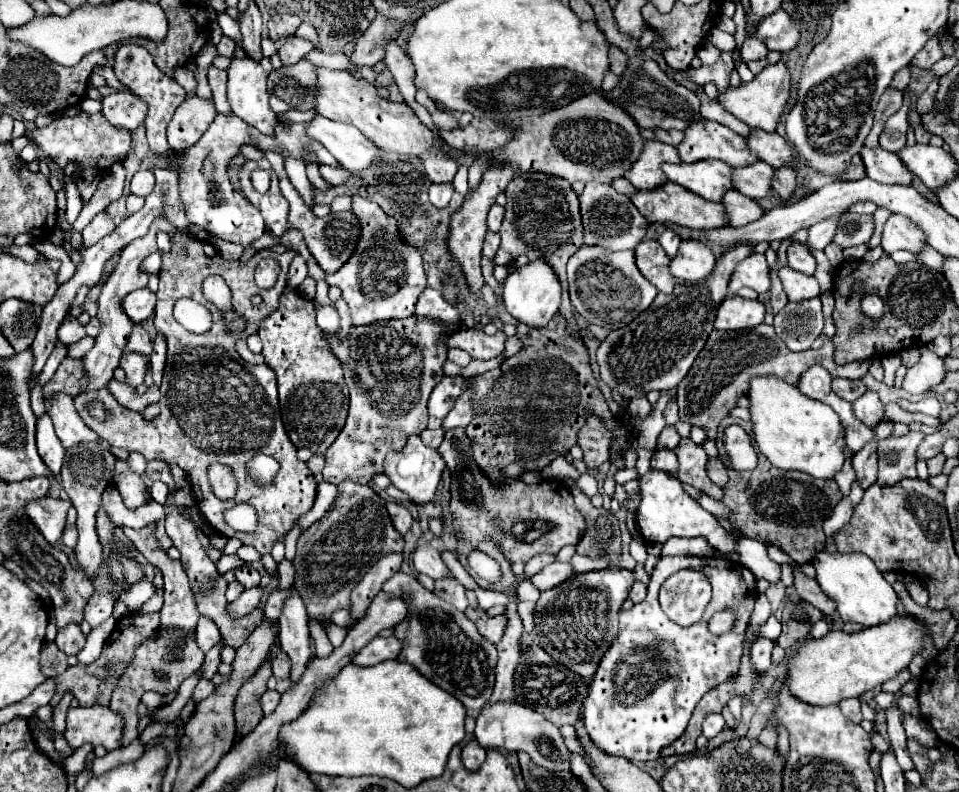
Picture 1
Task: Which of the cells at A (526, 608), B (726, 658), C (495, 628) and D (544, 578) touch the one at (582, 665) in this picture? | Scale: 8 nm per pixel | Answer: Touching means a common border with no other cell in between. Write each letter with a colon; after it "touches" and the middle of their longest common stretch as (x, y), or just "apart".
A: touches (533, 617)
B: touches (608, 648)
C: apart
D: touches (560, 584)

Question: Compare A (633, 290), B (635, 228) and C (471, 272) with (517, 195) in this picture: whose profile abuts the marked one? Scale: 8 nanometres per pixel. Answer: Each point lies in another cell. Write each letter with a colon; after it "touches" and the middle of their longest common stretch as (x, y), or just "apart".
A: touches (566, 278)
B: touches (580, 220)
C: touches (508, 184)

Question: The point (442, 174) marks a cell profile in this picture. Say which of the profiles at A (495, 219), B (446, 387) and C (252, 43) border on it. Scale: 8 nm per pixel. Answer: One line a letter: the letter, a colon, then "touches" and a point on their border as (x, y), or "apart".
A: apart
B: apart
C: apart

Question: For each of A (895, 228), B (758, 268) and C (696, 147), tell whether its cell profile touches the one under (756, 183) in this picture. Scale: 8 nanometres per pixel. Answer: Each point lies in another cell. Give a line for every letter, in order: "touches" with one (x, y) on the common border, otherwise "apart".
A: apart
B: apart
C: touches (747, 165)

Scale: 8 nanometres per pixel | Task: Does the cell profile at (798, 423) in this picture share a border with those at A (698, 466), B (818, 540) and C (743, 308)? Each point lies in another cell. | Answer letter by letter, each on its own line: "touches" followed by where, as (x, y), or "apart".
A: apart
B: touches (794, 470)
C: apart

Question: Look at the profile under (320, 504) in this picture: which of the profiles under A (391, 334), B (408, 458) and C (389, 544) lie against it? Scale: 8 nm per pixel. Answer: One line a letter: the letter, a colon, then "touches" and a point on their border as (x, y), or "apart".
A: touches (330, 482)
B: apart
C: touches (325, 513)

